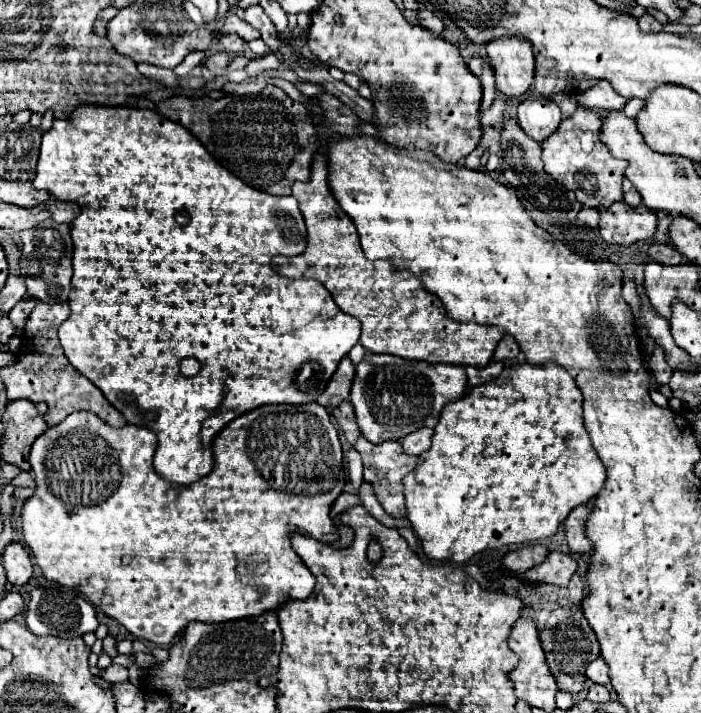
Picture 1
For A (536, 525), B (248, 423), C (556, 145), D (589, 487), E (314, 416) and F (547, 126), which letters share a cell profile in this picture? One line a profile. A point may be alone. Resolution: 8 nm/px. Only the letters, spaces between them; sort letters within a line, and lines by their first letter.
A D
B E
C
F

